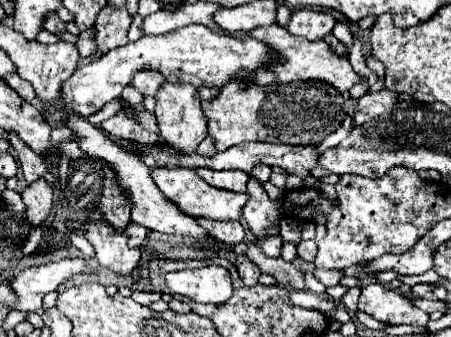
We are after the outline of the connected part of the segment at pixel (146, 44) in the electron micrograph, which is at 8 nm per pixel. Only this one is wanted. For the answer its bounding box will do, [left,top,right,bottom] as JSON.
[61,24,279,118]

